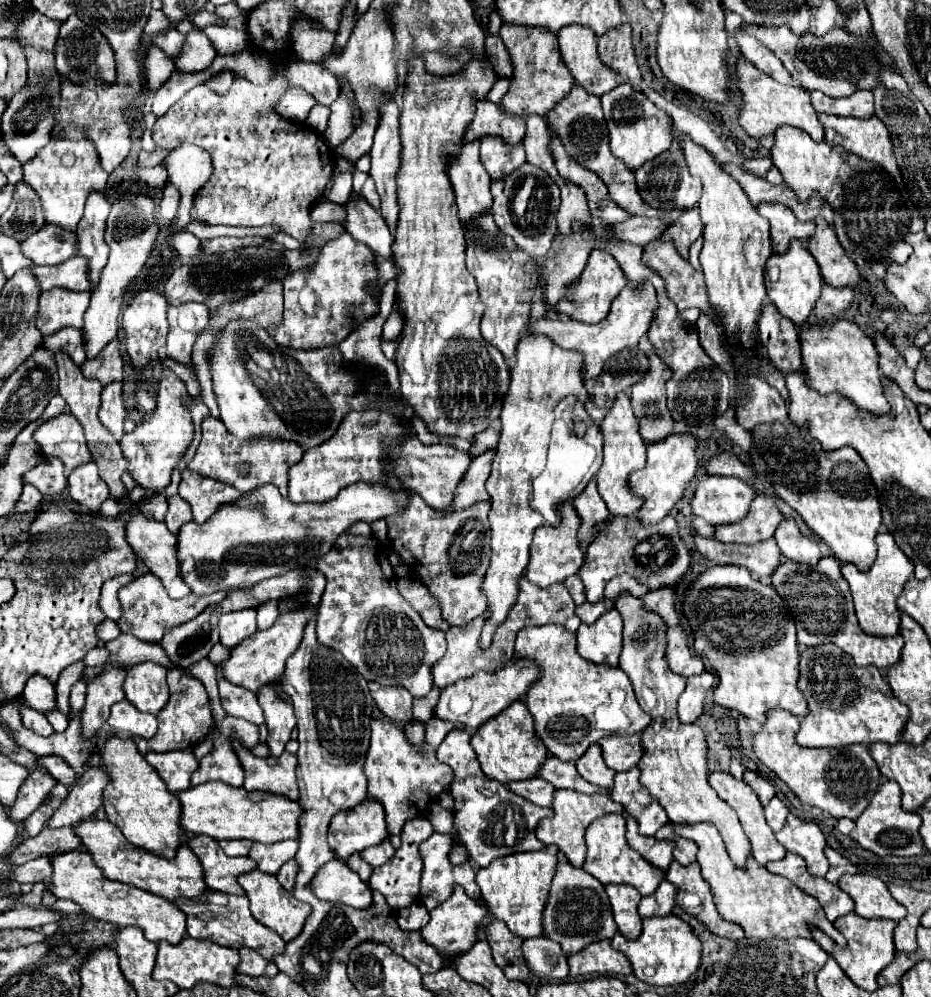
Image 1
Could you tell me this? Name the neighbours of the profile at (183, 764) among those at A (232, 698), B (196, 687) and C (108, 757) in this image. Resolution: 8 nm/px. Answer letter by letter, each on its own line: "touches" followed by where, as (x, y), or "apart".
A: apart
B: touches (183, 748)
C: touches (158, 774)

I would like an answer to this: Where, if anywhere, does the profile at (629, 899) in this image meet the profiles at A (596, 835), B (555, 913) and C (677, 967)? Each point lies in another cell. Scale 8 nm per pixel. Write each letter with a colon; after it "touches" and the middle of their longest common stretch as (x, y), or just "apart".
A: touches (627, 884)
B: touches (611, 908)
C: touches (632, 938)

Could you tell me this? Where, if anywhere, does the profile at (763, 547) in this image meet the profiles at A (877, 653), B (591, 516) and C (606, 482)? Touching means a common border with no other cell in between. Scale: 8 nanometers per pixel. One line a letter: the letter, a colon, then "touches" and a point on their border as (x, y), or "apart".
A: touches (775, 568)
B: apart
C: apart

